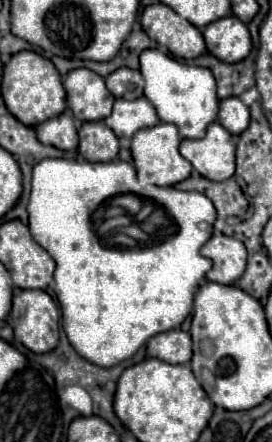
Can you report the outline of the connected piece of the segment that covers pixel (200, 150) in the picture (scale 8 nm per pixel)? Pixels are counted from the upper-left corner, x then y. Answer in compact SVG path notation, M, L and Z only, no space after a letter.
M215 121L203 139L183 139L181 155L203 177L223 181L235 173L235 143L237 139Z

